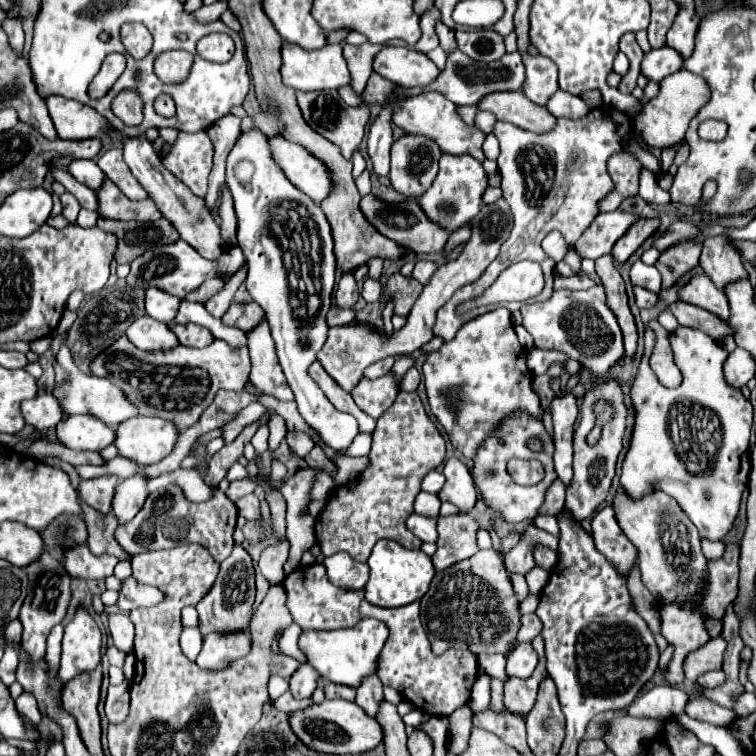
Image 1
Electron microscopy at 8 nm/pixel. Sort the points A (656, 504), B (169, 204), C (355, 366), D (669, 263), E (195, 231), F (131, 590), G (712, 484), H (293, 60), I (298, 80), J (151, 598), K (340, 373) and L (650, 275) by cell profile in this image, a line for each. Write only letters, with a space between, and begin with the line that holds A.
A
B E
C K
D
F J
G
H I
L

